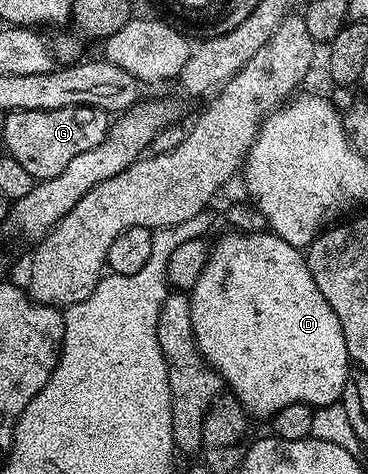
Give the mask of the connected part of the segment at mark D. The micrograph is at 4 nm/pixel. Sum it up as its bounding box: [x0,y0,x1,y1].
[188,230,351,418]

